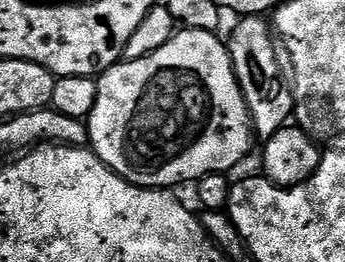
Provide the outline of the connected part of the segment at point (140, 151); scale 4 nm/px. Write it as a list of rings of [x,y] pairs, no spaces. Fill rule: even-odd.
[[[183,28],[175,31],[174,36],[160,50],[148,54],[139,60],[127,60],[119,62],[97,77],[98,93],[96,94],[96,106],[92,106],[88,117],[88,144],[94,153],[100,158],[100,162],[107,164],[117,176],[122,176],[130,184],[138,188],[156,188],[159,190],[177,189],[177,184],[197,182],[211,174],[230,174],[230,171],[245,158],[250,152],[250,147],[256,141],[256,133],[252,127],[250,111],[246,105],[244,94],[238,85],[238,79],[232,66],[230,49],[225,43],[218,41],[219,37],[213,32],[204,30],[188,30]]]

